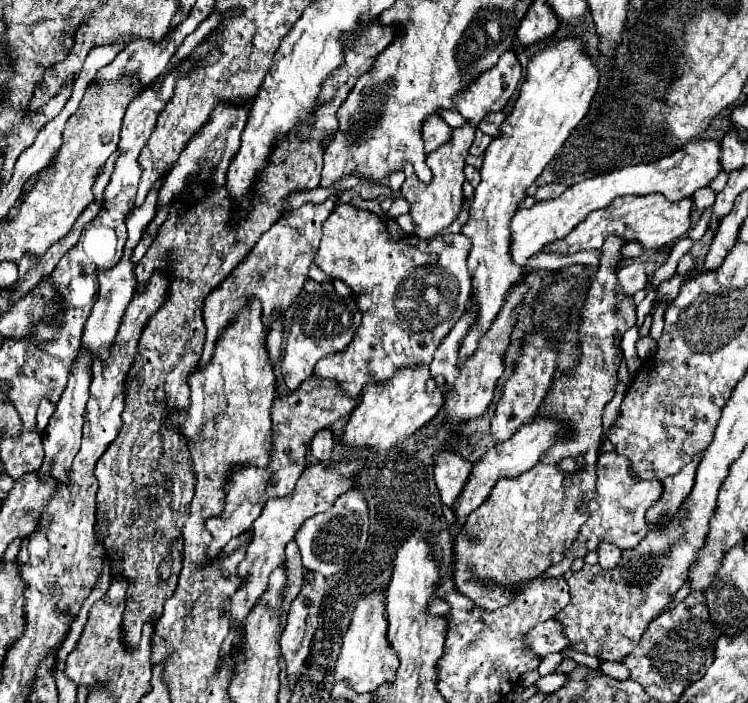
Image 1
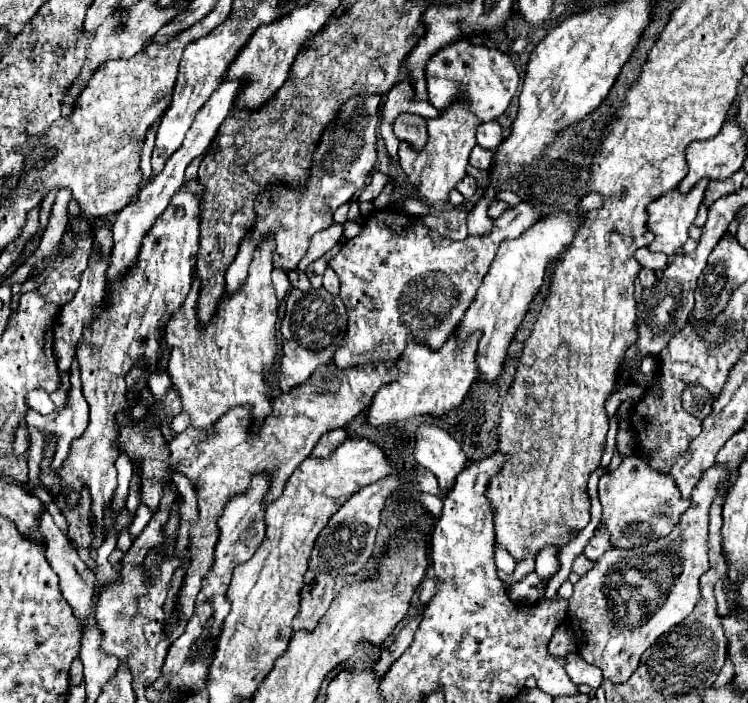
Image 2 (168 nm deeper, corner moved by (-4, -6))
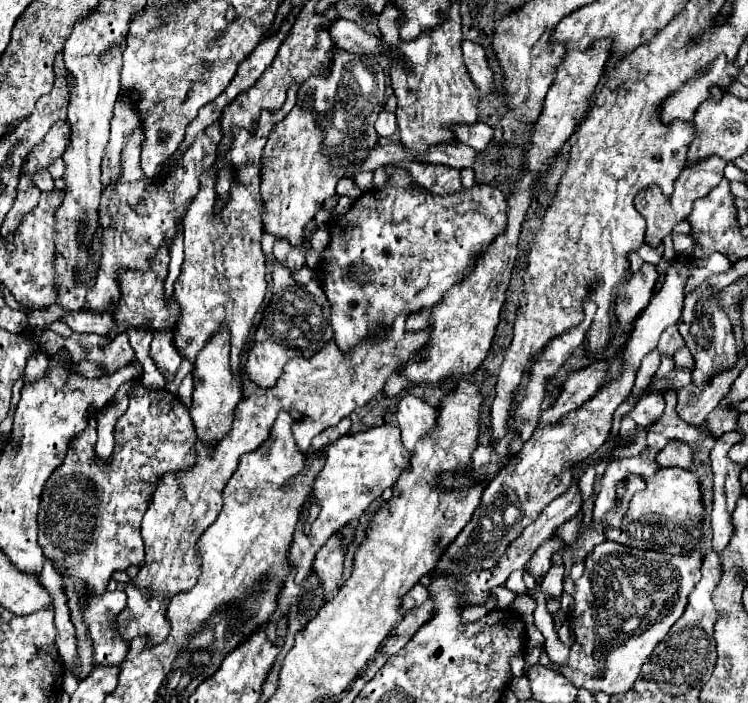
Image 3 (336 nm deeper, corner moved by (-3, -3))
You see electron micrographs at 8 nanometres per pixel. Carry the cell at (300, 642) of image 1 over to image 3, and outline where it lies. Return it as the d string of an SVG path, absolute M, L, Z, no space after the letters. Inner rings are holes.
M333 535L317 553L313 561L315 575L321 581L321 589L325 599L329 599L343 577L343 549L339 545L339 535Z

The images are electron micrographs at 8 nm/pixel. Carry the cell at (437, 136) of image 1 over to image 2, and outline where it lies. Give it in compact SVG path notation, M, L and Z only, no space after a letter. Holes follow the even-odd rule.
M400 114L394 120L394 134L398 140L406 140L416 150L420 150L428 138L426 134L426 118L416 114Z

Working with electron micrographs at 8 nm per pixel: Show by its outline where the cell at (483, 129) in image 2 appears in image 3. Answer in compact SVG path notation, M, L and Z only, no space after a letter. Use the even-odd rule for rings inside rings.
M473 123L467 127L459 127L459 131L455 131L459 143L465 143L469 147L473 147L475 151L485 151L487 145L493 139L493 127L485 125L485 123Z

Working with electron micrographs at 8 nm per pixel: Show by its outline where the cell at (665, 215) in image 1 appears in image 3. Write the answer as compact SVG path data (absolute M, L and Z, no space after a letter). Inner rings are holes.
M707 159L707 163L695 163L691 167L685 167L683 175L679 175L679 179L675 181L675 191L671 197L665 197L659 187L647 187L636 195L635 208L647 221L647 239L645 239L647 245L657 247L663 241L663 237L673 233L673 229L679 221L687 219L687 215L691 213L693 201L701 199L713 187L719 185L719 181L723 179L723 167L725 165L727 163L723 163L723 159Z

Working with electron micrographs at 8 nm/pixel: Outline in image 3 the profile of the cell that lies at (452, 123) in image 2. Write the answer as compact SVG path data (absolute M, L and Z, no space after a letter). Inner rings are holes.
M387 3L379 17L379 29L383 33L383 41L397 47L405 57L405 61L391 63L391 83L399 101L395 115L399 123L401 145L419 155L425 155L433 145L455 143L455 125L479 121L479 95L463 67L461 17L457 3L451 5L449 19L443 25L425 31L425 35L411 43L403 43L399 39L395 25L397 19L399 11Z

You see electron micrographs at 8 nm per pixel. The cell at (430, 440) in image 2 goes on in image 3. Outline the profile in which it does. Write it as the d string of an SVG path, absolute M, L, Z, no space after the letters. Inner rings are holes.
M407 395L399 401L399 427L403 445L415 453L415 445L419 439L429 435L437 427L437 411L427 405L423 399Z

